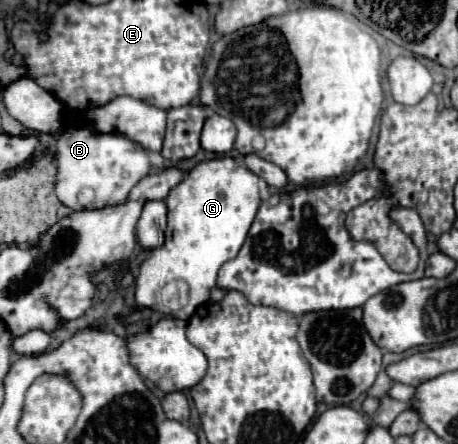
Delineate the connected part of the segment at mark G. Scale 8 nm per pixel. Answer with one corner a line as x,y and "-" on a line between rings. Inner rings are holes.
217,158
197,164
183,184
171,188
167,196
167,230
165,244
149,250
149,256
139,268
135,280
135,300
139,306
171,314
181,320
189,320
193,312
209,298
209,290
215,286
219,268
233,260
245,242
251,222
259,210
259,178
233,158
-
171,280
187,282
187,300
179,310
171,310
163,304
163,288

